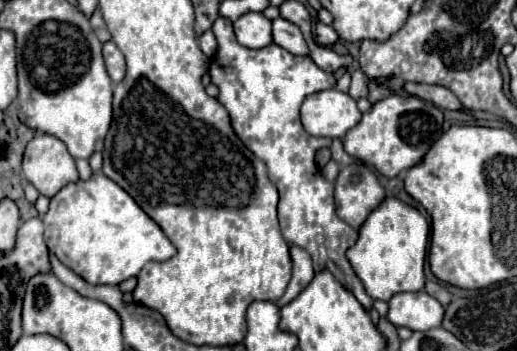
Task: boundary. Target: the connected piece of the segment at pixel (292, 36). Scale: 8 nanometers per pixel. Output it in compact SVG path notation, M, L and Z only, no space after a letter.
M281 17L273 21L273 41L293 55L309 55L309 47L299 27L295 27L293 23L287 23Z

